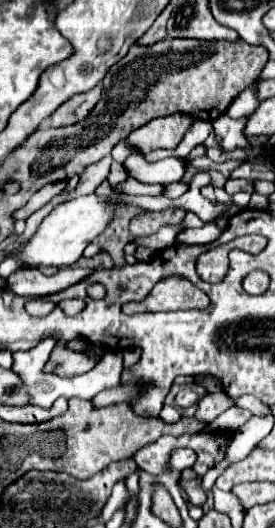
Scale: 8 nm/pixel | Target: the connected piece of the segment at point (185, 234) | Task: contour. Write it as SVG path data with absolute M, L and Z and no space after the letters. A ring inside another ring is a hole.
M207 222L203 228L187 228L176 236L176 245L178 244L209 244L213 242L217 236L221 234L221 230L213 224Z

